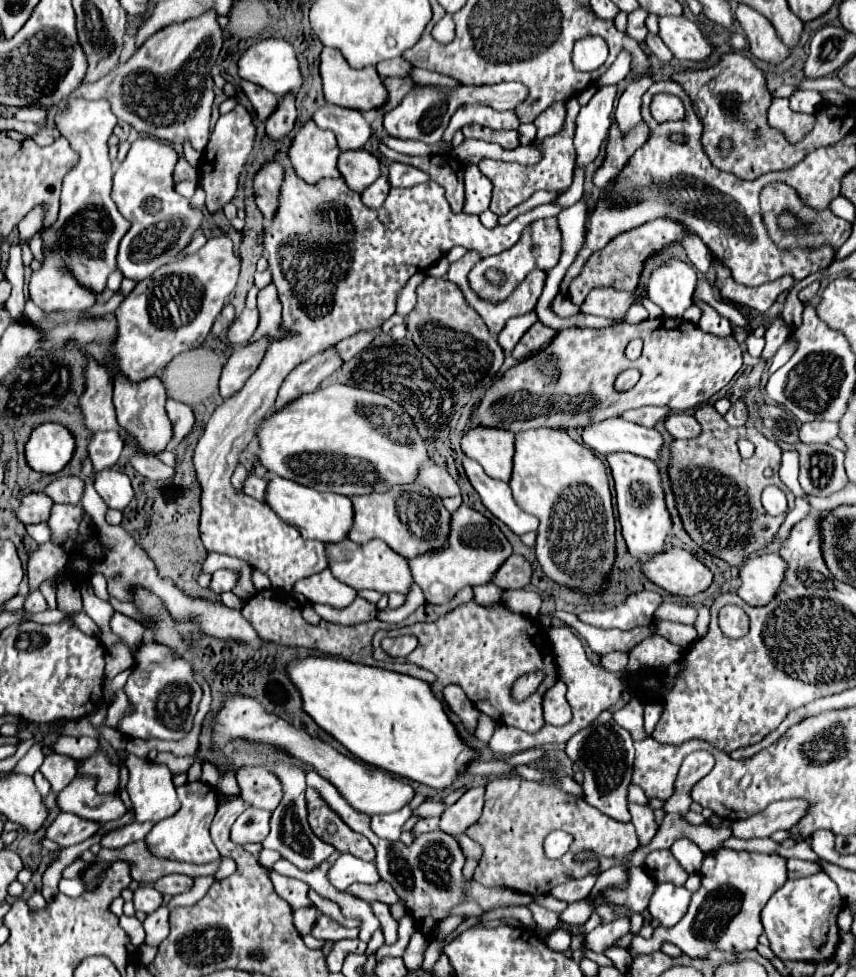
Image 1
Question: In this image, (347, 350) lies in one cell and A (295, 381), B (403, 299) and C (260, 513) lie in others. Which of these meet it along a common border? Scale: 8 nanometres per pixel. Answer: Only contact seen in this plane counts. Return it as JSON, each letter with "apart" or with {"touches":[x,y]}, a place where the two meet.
{"A":{"touches":[337,354]},"B":"apart","C":{"touches":[353,334]}}

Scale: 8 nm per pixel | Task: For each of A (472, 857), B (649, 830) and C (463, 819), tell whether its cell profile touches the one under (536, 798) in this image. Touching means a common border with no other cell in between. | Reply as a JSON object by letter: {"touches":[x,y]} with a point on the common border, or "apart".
{"A":{"touches":[480,855]},"B":{"touches":[636,833]},"C":{"touches":[481,810]}}

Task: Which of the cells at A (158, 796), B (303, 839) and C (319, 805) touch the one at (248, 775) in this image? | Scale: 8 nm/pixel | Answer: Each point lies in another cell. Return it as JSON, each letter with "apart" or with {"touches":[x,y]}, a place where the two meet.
{"A":"apart","B":{"touches":[281,787]},"C":"apart"}

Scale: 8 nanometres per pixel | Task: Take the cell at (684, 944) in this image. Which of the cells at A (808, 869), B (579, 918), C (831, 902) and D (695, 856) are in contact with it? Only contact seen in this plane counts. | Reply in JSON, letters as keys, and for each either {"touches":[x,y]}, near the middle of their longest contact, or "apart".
{"A":{"touches":[786,869]},"B":"apart","C":{"touches":[766,903]},"D":{"touches":[700,863]}}

